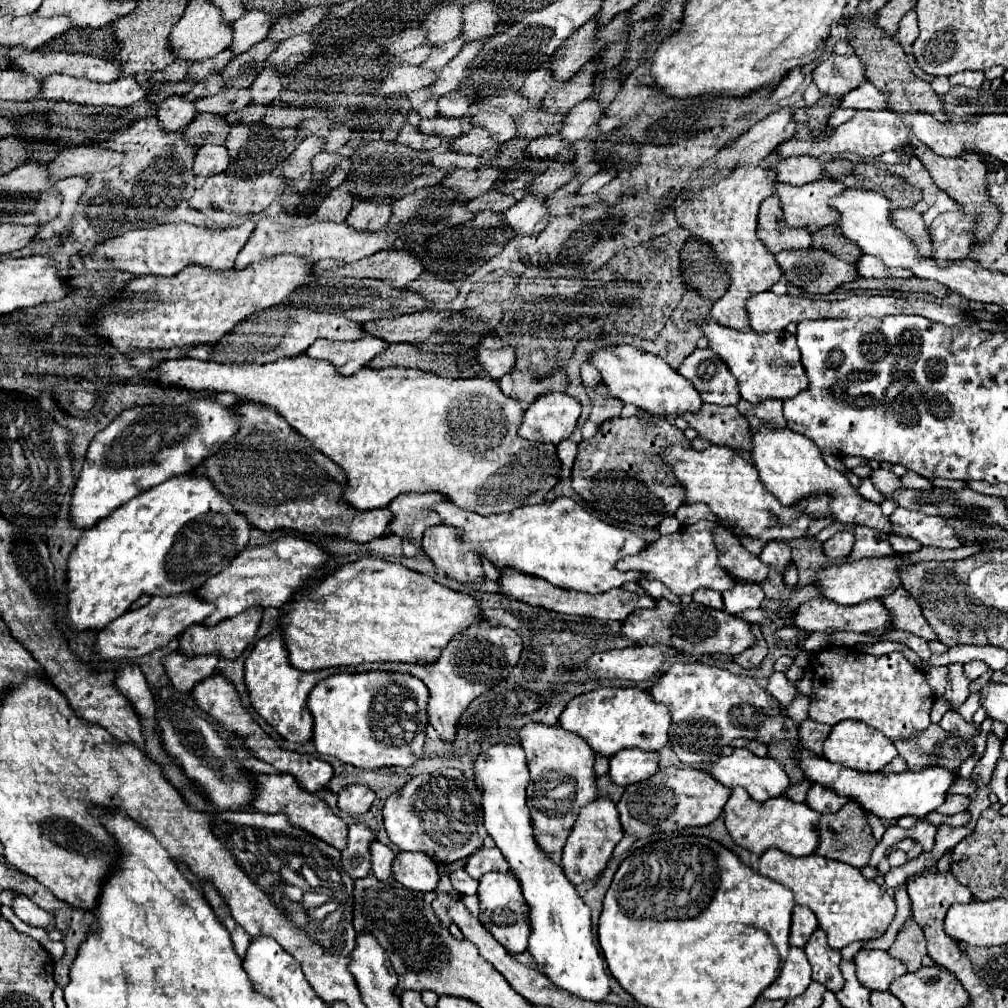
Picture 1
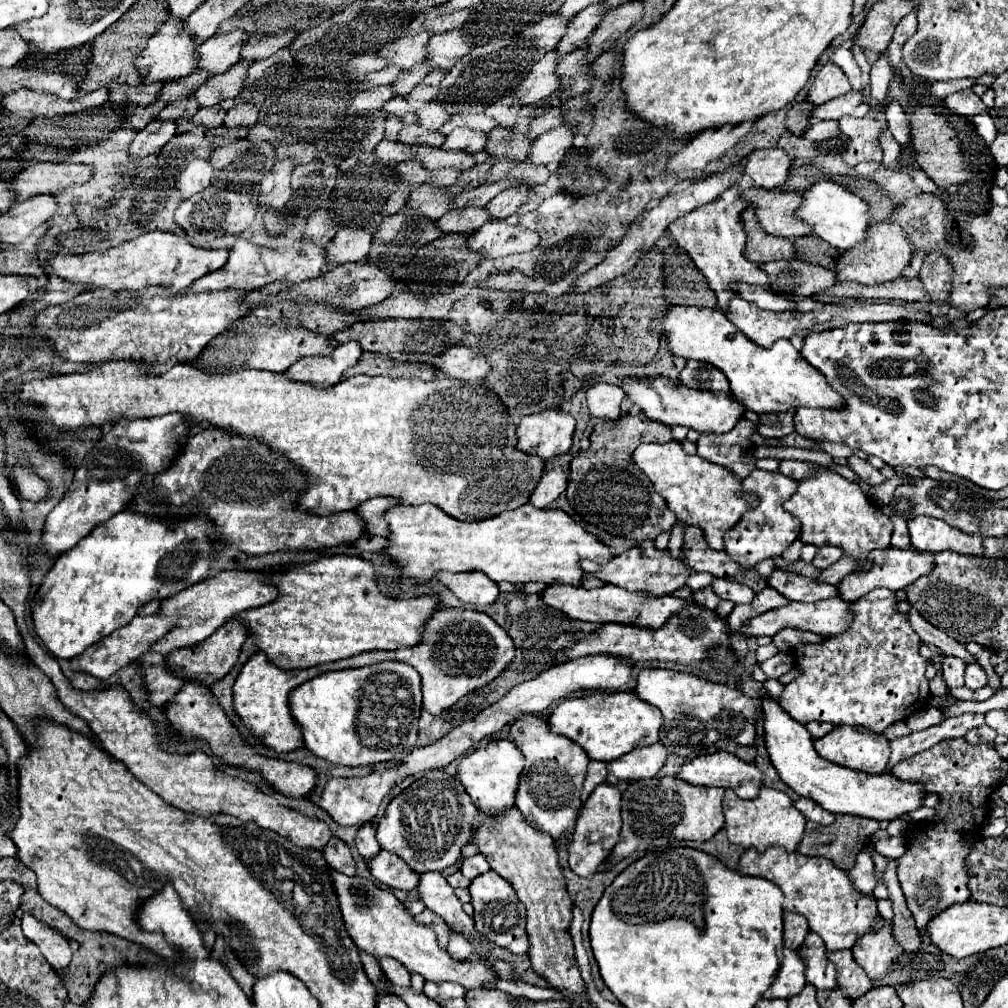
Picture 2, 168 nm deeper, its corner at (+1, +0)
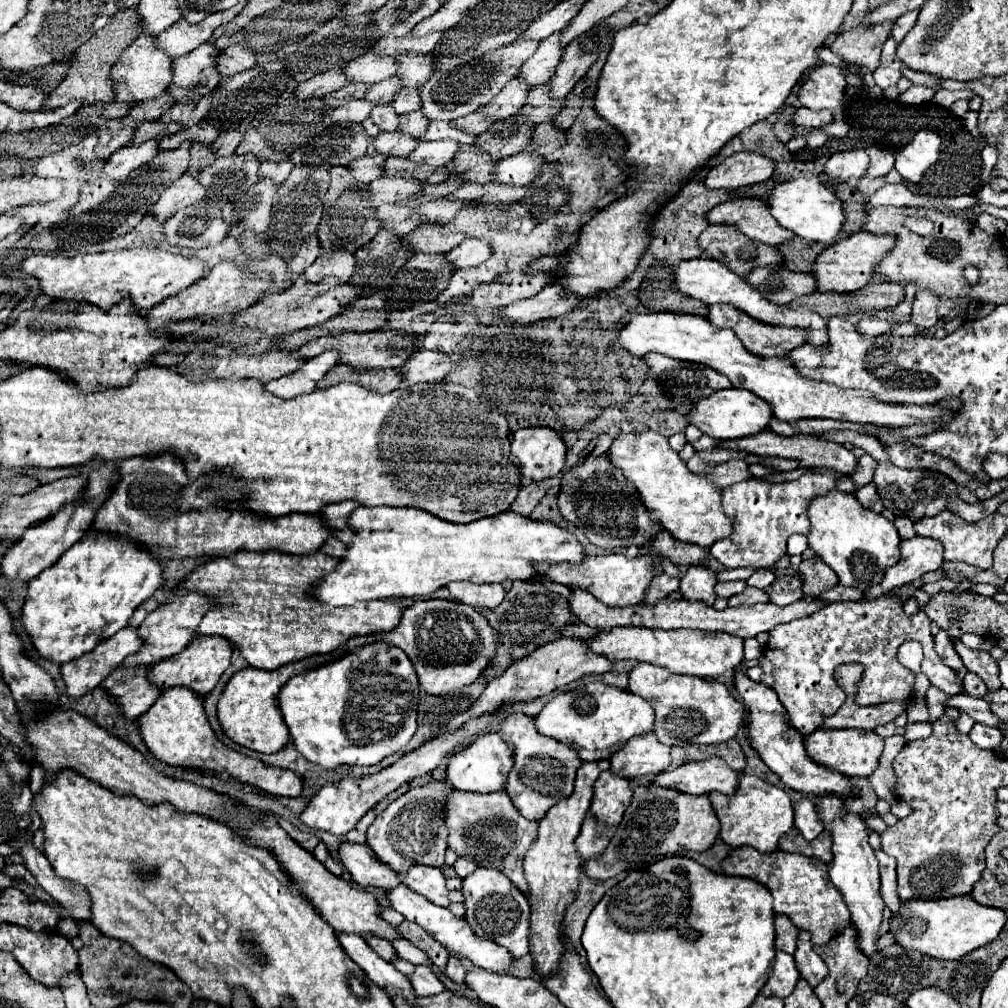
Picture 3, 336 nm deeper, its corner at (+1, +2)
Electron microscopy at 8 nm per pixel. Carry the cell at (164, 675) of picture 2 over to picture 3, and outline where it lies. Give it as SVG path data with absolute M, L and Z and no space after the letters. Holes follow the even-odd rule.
M146 666L116 668L100 684L100 688L114 698L114 702L120 706L122 716L128 720L136 720L160 696L160 688L148 682L146 672L148 672Z

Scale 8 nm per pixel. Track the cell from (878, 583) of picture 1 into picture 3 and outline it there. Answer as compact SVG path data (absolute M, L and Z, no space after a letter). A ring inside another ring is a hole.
M914 536L910 540L902 540L900 552L902 552L900 562L886 572L884 582L866 592L868 600L884 596L886 592L924 576L926 572L938 570L942 566L942 562L944 562L942 542L938 542L934 538Z

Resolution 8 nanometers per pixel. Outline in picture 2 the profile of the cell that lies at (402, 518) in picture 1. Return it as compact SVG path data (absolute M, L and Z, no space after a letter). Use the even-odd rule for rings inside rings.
M372 498L360 504L356 512L362 516L366 524L366 530L368 530L366 534L388 538L388 522L384 520L384 514L388 508L396 504L400 504L400 500L392 500L392 498Z

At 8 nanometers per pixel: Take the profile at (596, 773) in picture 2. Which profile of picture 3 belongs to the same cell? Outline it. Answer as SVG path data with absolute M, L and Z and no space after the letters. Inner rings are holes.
M610 760L584 762L576 774L574 792L552 806L542 820L538 820L538 838L532 842L526 858L524 858L524 878L528 882L528 900L530 900L530 954L534 962L534 978L552 978L558 974L558 964L564 952L562 946L562 920L566 908L576 900L578 894L578 876L582 868L582 858L576 852L574 840L580 832L582 820L592 802L594 782L600 772L610 770Z

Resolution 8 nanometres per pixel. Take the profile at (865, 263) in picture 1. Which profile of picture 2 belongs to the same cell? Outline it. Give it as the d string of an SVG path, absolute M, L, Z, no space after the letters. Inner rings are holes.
M892 222L872 224L868 228L866 242L854 246L852 250L844 252L838 258L836 274L838 274L840 282L852 280L852 282L860 282L860 284L878 284L878 282L896 280L902 276L904 266L908 266L910 254L912 254L912 246L909 244L908 236L898 224L892 224Z

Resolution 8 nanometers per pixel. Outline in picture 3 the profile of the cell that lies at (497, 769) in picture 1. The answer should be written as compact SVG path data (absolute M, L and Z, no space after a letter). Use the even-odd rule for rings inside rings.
M482 734L478 736L470 746L464 750L456 752L450 756L450 764L446 768L446 780L456 788L456 790L468 790L468 792L496 792L504 790L506 776L512 768L512 752L508 744L502 742L500 734Z

